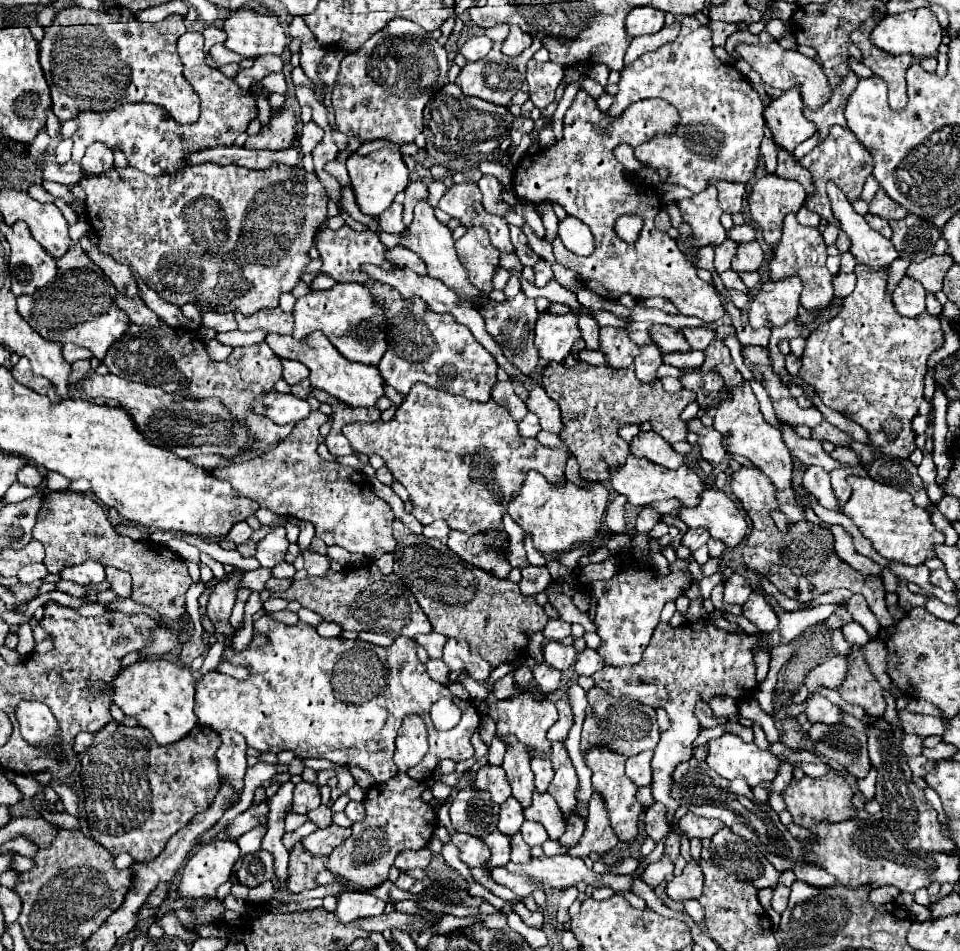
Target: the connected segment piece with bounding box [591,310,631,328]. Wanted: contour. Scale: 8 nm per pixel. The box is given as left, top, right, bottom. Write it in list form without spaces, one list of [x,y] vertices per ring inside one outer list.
[[[605,310],[591,312],[591,318],[593,318],[599,326],[619,326],[619,328],[623,328],[623,326],[631,324],[631,320],[629,320],[629,318],[617,318],[617,316],[613,316],[613,314],[605,312]]]

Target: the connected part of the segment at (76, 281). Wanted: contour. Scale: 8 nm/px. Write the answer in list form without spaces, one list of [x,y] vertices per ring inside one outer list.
[[[79,216],[79,220],[69,226],[71,248],[63,258],[59,258],[57,276],[43,290],[37,290],[35,294],[23,294],[17,300],[17,308],[27,324],[43,338],[61,344],[73,342],[91,350],[95,358],[103,360],[107,350],[129,330],[129,318],[115,304],[117,290],[113,282],[103,274],[103,270],[99,270],[99,266],[91,262],[91,258],[79,246],[79,240],[83,236],[89,236],[89,232],[89,222]]]

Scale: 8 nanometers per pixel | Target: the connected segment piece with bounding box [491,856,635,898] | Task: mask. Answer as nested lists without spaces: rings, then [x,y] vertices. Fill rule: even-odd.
[[[555,856],[555,858],[543,858],[543,860],[531,860],[527,864],[513,864],[509,862],[507,866],[497,866],[491,870],[491,878],[507,888],[511,888],[519,898],[527,898],[533,894],[533,890],[547,890],[547,888],[559,888],[565,890],[569,886],[575,886],[577,882],[585,882],[591,888],[611,888],[613,892],[631,892],[633,886],[633,876],[621,876],[613,872],[597,874],[595,870],[587,868],[581,858],[571,858],[571,856]]]

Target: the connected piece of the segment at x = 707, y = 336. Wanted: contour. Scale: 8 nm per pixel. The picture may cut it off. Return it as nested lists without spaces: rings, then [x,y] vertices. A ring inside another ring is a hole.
[[[703,326],[703,328],[681,328],[679,332],[685,336],[691,350],[705,350],[711,344],[711,340],[715,338],[715,330],[707,328],[707,326]]]

